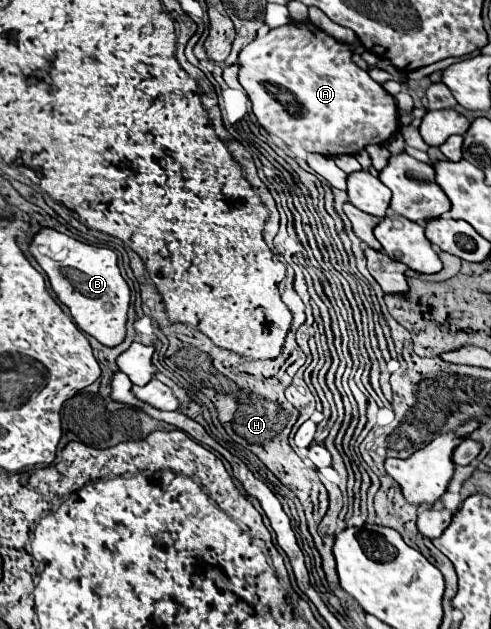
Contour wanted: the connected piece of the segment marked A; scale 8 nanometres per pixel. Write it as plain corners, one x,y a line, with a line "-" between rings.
289,23
257,35
239,53
239,83
247,91
253,113
263,129
277,135
289,147
303,147
311,153
327,157
355,155
367,145
387,143
399,129
399,113
395,99
351,61
347,43
341,43
319,31
313,23

